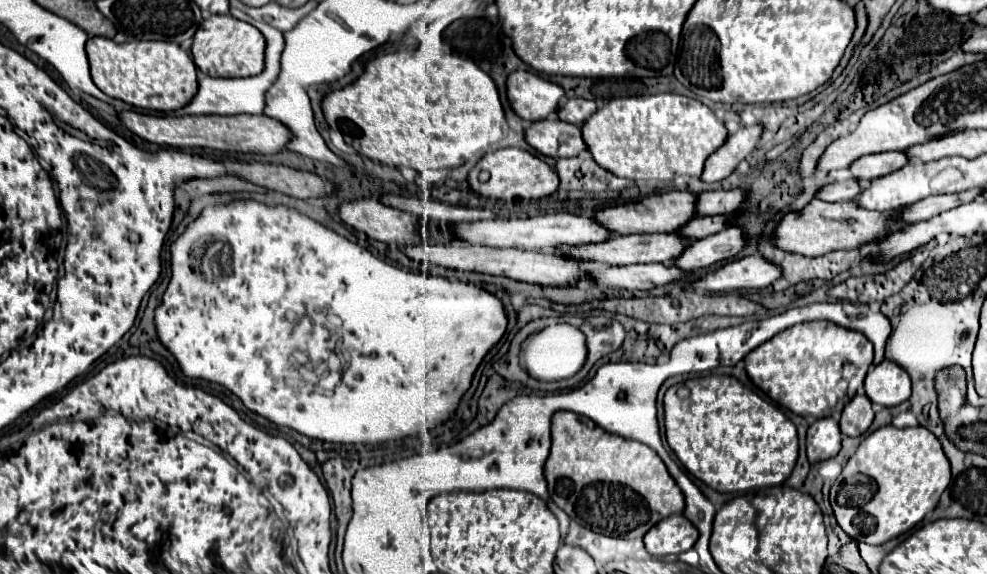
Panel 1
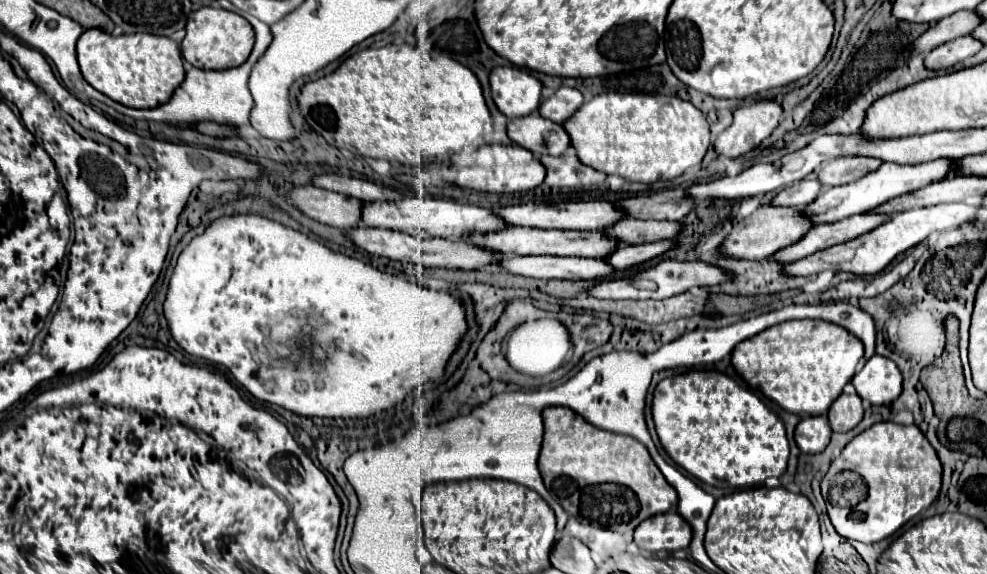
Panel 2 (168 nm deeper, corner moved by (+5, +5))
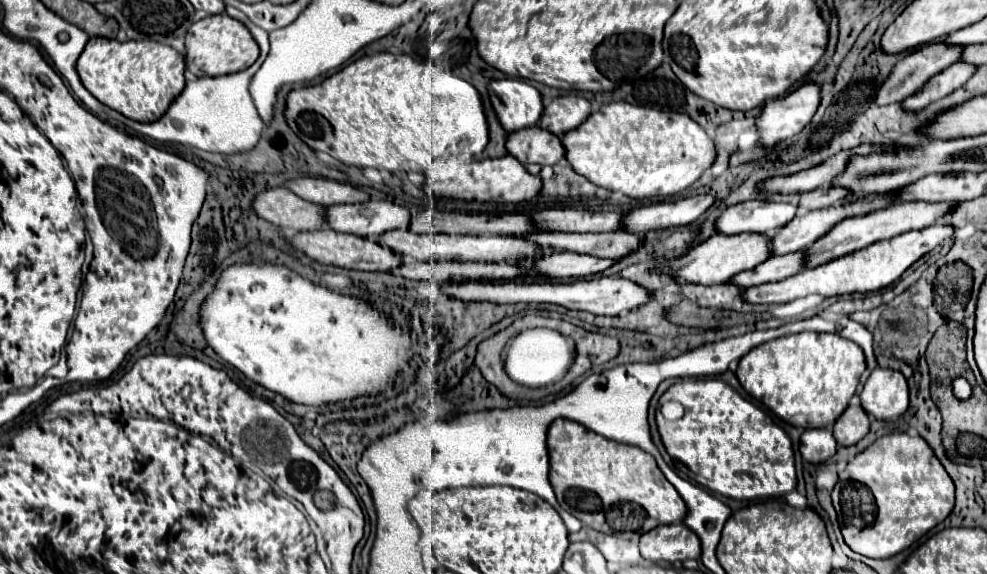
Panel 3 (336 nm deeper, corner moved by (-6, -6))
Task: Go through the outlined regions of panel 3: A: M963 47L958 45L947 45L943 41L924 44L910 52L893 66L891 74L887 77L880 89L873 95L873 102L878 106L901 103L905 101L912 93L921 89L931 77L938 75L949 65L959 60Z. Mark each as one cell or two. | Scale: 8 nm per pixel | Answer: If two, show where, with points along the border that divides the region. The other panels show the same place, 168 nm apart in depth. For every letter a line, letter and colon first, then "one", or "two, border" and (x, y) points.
A: one

